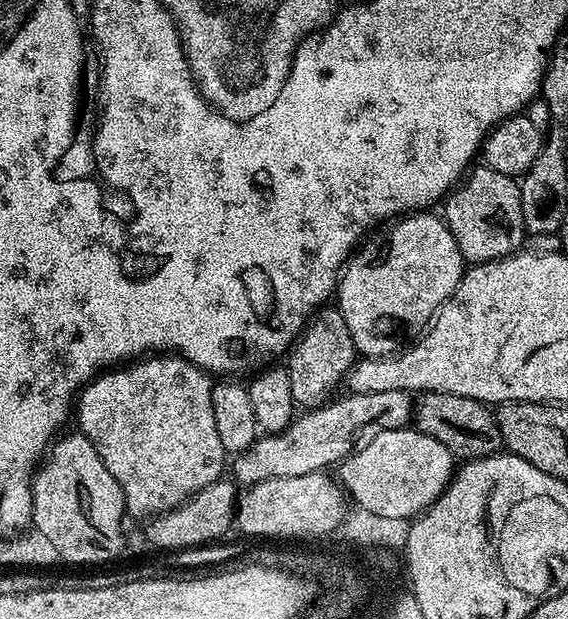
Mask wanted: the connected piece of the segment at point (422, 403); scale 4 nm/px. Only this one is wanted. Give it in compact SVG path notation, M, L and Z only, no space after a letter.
M422 393L416 398L417 406L413 409L412 424L420 433L431 435L443 443L453 452L454 458L472 459L475 457L490 457L492 453L502 452L501 432L497 426L494 410L483 401L467 399L463 395L451 395L450 393Z

